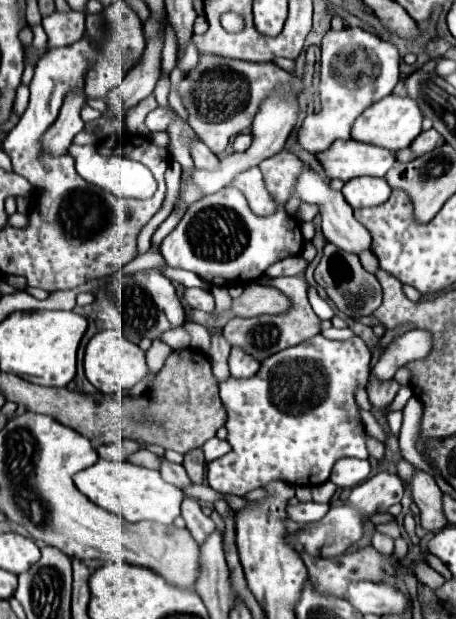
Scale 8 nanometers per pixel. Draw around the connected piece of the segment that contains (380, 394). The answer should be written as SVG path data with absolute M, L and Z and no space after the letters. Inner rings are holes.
M374 374L370 376L370 384L368 384L366 390L368 390L368 398L374 406L374 414L376 414L378 422L382 422L382 424L386 422L386 418L382 416L382 410L392 402L398 388L400 388L400 384L394 382L394 380L392 382L382 382L382 380L376 380Z

